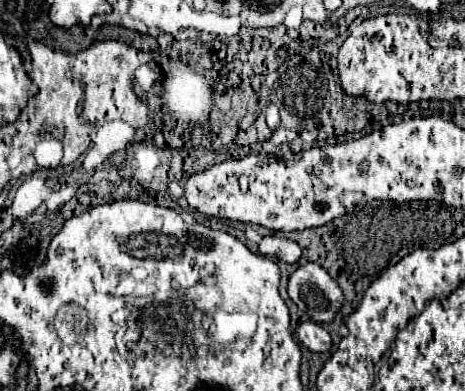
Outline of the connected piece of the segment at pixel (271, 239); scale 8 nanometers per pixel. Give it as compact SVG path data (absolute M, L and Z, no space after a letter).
M267 235L259 241L259 253L269 255L277 261L297 263L297 259L301 257L301 247L291 239L277 237L277 235Z

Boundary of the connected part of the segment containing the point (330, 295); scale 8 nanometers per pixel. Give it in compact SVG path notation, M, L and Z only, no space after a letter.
M319 263L299 265L289 277L287 291L291 301L315 323L331 321L343 305L339 285Z

